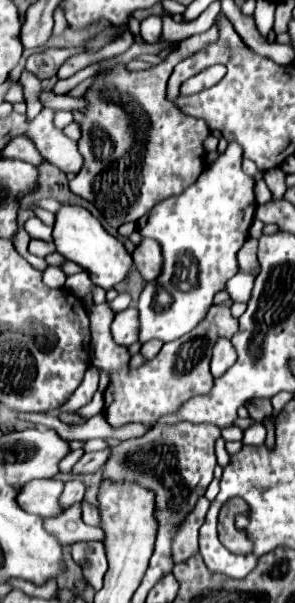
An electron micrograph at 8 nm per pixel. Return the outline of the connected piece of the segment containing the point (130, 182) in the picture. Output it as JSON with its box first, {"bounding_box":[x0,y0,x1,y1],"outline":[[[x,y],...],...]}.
{"bounding_box":[69,40,211,228],"outline":[[[183,40],[177,52],[173,52],[173,60],[161,62],[161,68],[129,72],[125,64],[115,64],[99,70],[93,74],[93,84],[83,94],[87,106],[83,110],[73,110],[73,120],[81,128],[79,152],[85,162],[75,180],[69,182],[69,188],[73,194],[91,202],[113,228],[119,228],[125,222],[137,222],[157,202],[181,194],[205,168],[205,150],[201,142],[211,134],[207,124],[193,116],[185,116],[173,100],[167,100],[167,80],[175,64],[183,58],[187,58],[187,40]]]}

